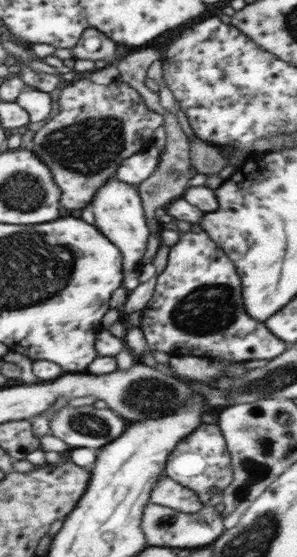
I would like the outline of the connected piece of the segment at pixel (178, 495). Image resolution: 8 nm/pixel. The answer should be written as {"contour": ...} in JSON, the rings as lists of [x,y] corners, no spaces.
{"contour":[[[163,476],[163,479],[159,479],[154,485],[149,501],[186,514],[195,513],[203,506],[195,491],[179,485],[167,476]]]}

